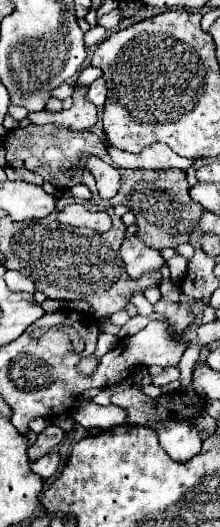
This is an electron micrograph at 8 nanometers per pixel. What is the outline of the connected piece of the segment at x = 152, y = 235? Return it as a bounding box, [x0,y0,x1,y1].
[108,168,203,250]

